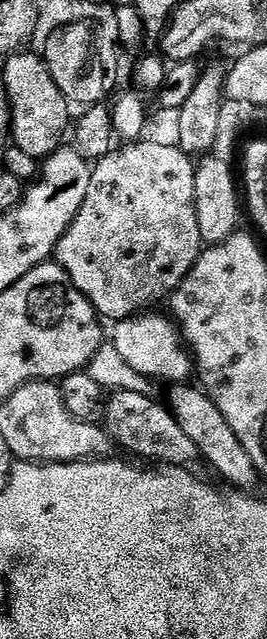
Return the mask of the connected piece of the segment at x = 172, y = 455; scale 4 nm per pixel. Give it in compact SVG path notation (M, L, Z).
M113 391L106 400L106 416L104 429L111 443L138 458L155 458L155 463L167 466L193 467L200 455L196 444L184 433L184 428L174 419L173 414L161 401L148 396L140 396L140 392Z

